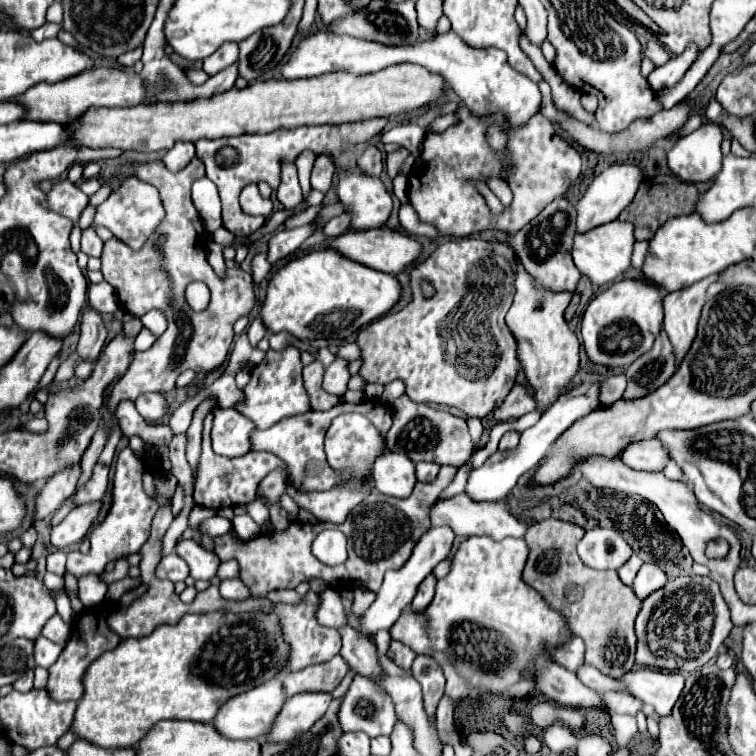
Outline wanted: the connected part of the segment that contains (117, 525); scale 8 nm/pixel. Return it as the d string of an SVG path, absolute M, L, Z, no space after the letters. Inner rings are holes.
M124 447L118 453L116 459L116 471L114 471L114 483L112 483L112 505L108 515L104 517L102 523L98 523L88 539L90 539L90 551L86 555L82 555L80 551L70 551L68 553L68 563L66 569L80 577L82 573L102 573L106 563L110 561L118 561L124 555L132 555L136 553L150 537L150 523L154 513L158 511L158 503L154 503L154 499L150 499L144 489L142 489L142 475L144 471L150 469L148 461L142 461L130 447Z

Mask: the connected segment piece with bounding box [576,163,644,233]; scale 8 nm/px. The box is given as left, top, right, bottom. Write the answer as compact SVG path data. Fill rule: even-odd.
M616 163L616 165L610 165L608 169L604 169L590 183L584 197L576 203L576 213L578 213L576 227L578 227L578 231L586 233L588 229L594 229L594 227L604 225L608 221L614 221L622 213L622 209L626 209L632 203L632 199L634 199L642 181L644 181L644 171L634 163L624 163L624 165Z

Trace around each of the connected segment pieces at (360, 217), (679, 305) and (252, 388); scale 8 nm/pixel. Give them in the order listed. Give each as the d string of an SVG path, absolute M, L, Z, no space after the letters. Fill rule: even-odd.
M342 173L338 187L338 199L348 205L354 229L378 229L384 227L392 213L392 199L380 179Z
M710 275L700 281L700 285L686 287L682 291L666 293L664 297L664 331L670 337L676 357L676 369L680 367L684 355L688 353L700 319L700 311L706 303L706 289L718 279L718 275Z
M286 347L284 351L268 351L266 359L252 369L250 383L244 387L246 401L238 403L234 409L246 413L258 429L268 429L284 417L300 415L310 411L310 399L302 385L302 363L300 351L296 347Z

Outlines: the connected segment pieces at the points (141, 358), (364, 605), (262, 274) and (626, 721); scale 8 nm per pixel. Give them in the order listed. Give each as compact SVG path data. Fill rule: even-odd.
M194 157L192 163L188 163L188 167L178 173L168 171L160 159L148 163L134 163L134 169L142 181L154 185L160 191L166 219L158 227L158 233L154 233L154 237L150 237L150 241L140 251L132 251L126 243L118 239L106 241L102 251L102 275L116 289L120 307L126 313L134 313L140 317L150 309L160 309L168 317L168 329L150 349L134 355L124 377L112 387L112 411L120 399L136 401L138 395L148 391L174 391L176 377L184 369L206 373L220 367L234 339L234 321L242 315L248 315L254 307L250 273L238 267L228 267L225 279L220 279L206 259L208 235L190 197L192 183L204 177L202 161ZM192 281L204 281L212 293L212 301L202 313L194 313L184 301L184 289Z
M364 587L354 589L353 593L354 601L352 601L352 613L354 613L356 617L362 617L362 615L366 613L366 609L368 609L368 607L374 603L376 593Z
M258 253L252 259L252 281L254 281L254 285L260 283L262 279L266 279L268 273L270 273L270 263L266 261L266 253Z
M612 715L612 729L614 729L614 737L618 743L630 743L636 733L638 733L638 727L636 727L636 719L630 717L630 715Z

